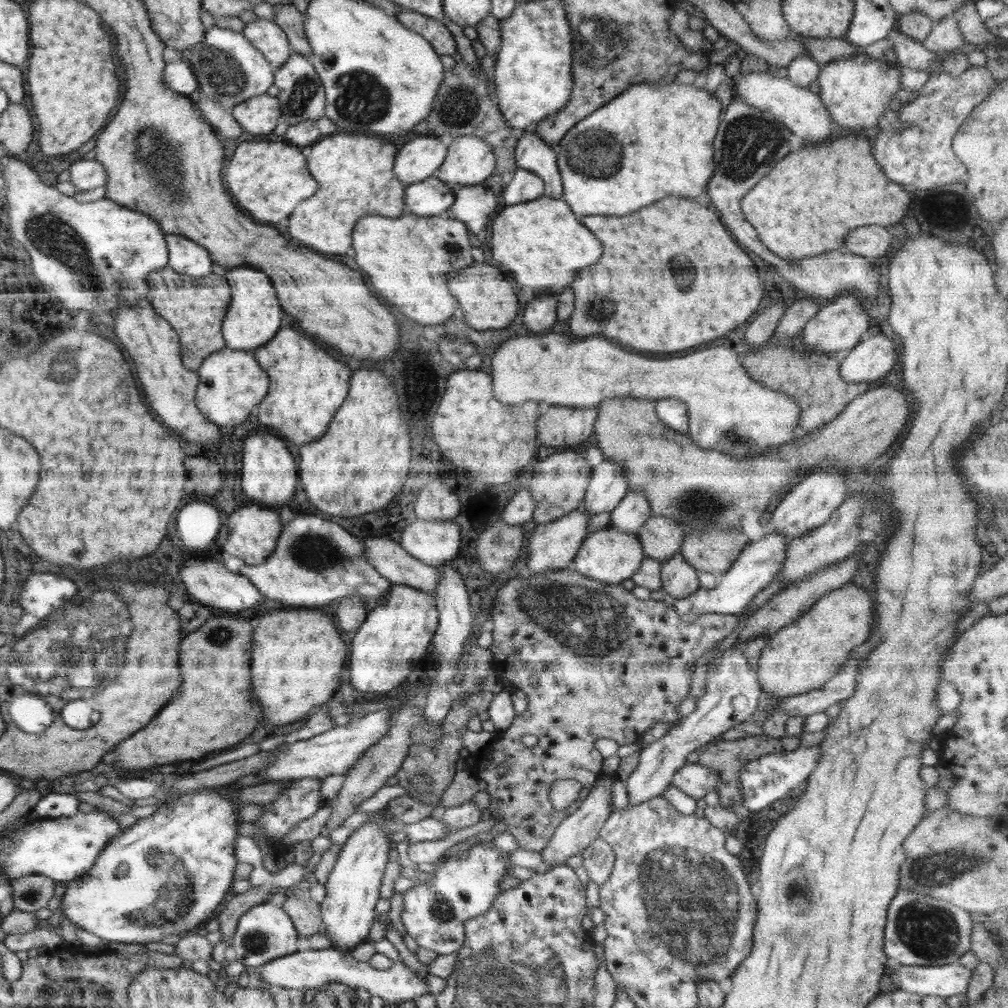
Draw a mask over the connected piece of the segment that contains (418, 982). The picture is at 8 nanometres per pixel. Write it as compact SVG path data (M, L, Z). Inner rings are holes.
M304 946L303 949L292 954L269 960L260 968L259 979L269 982L275 989L288 988L293 992L306 988L317 988L326 982L338 981L349 987L364 988L371 995L380 996L388 1005L392 1006L406 1000L416 1000L417 996L426 993L430 994L426 980L420 978L400 960L392 964L392 968L388 970L378 970L368 961L356 960L350 953L344 954L334 946L323 950L314 950Z

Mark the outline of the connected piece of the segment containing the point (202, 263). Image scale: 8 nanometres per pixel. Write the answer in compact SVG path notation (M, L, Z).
M165 235L168 248L168 266L175 272L188 276L206 276L211 274L210 254L196 242L184 236Z

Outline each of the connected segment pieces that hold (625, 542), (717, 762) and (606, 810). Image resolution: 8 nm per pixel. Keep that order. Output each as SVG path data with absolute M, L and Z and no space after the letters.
M605 527L589 533L572 560L574 571L600 583L619 584L630 579L645 559L642 544L637 535L620 532L616 528Z
M750 735L734 741L717 739L711 744L706 745L701 751L701 758L698 758L698 765L710 768L714 773L717 772L717 786L715 790L720 796L720 806L730 807L743 804L741 784L739 784L741 771L754 760L762 756L774 755L784 751L781 739L770 735Z
M603 774L600 777L599 782L596 782L596 786L591 789L583 804L580 804L577 810L556 828L546 847L540 851L540 854L542 854L542 864L548 864L551 869L555 866L564 865L564 862L570 856L582 852L582 849L585 849L592 841L600 837L599 833L602 826L606 824L606 820L608 820L610 814L615 809L610 799L611 785L615 780L615 775Z

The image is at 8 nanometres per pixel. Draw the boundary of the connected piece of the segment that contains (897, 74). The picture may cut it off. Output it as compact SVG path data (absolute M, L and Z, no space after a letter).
M863 52L822 65L816 79L819 79L820 100L832 121L854 132L877 125L894 94L902 88L902 72L898 66L874 60Z

